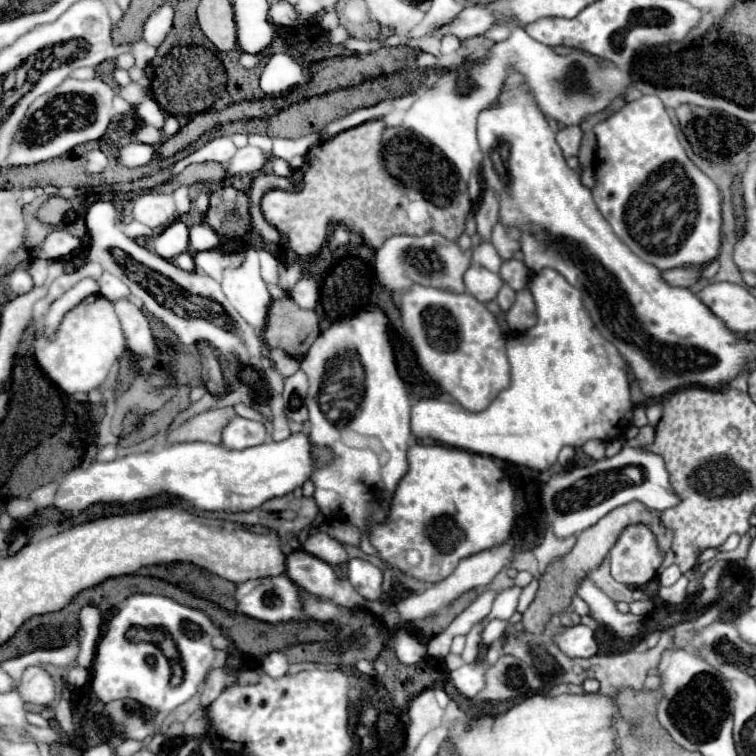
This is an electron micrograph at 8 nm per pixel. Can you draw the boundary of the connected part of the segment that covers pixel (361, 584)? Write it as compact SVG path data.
M353 558L349 560L349 582L365 600L375 600L381 594L383 572L367 560Z

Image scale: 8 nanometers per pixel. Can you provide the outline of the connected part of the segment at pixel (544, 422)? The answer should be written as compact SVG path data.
M543 268L539 272L535 272L531 276L531 282L529 282L529 290L535 298L535 304L537 304L537 324L521 334L511 334L507 338L507 358L509 358L509 364L511 364L511 384L509 388L505 388L493 402L489 408L485 408L483 412L465 412L461 406L453 404L453 402L441 402L437 398L425 398L425 400L419 400L413 410L411 410L411 428L413 428L413 436L415 438L433 438L435 442L441 442L445 446L451 446L451 448L461 448L461 450L467 450L467 452L477 452L477 454L483 454L483 456L495 456L499 460L509 460L513 464L519 464L519 466L527 466L531 470L547 470L555 460L557 460L557 454L563 446L573 446L573 448L581 448L587 440L617 440L623 436L625 428L631 426L631 420L633 420L633 400L631 400L631 392L629 392L629 378L627 378L627 364L625 360L621 358L621 354L617 352L614 344L609 344L609 340L605 340L601 336L601 332L597 332L597 326L593 324L587 308L583 306L583 298L581 298L581 290L571 286L559 272L553 272L551 268Z

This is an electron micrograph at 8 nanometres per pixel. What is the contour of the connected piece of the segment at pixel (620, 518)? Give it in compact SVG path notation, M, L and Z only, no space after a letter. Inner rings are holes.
M629 502L625 506L619 506L615 510L611 510L607 516L603 516L597 524L589 526L587 530L583 530L579 536L577 536L577 542L573 546L573 550L557 560L553 560L547 570L543 572L543 576L539 578L539 590L537 590L537 596L535 600L531 602L531 606L525 610L523 614L523 626L527 632L541 632L541 628L549 622L549 618L559 612L559 610L565 610L569 608L571 604L571 598L575 594L575 586L577 586L577 580L581 580L581 576L587 576L587 572L591 572L593 568L597 568L597 564L601 564L601 560L607 556L609 548L615 544L617 536L621 534L621 530L629 524L637 524L637 522L643 522L647 526L651 526L651 530L655 532L657 536L657 542L659 542L659 548L663 552L667 552L671 548L671 540L673 540L673 534L671 530L667 530L661 520L659 520L659 514L657 512L651 512L649 508L645 508L641 502Z

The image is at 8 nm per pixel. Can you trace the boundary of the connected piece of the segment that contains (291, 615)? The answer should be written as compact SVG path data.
M285 574L237 584L237 604L243 614L269 624L305 618L301 596Z

